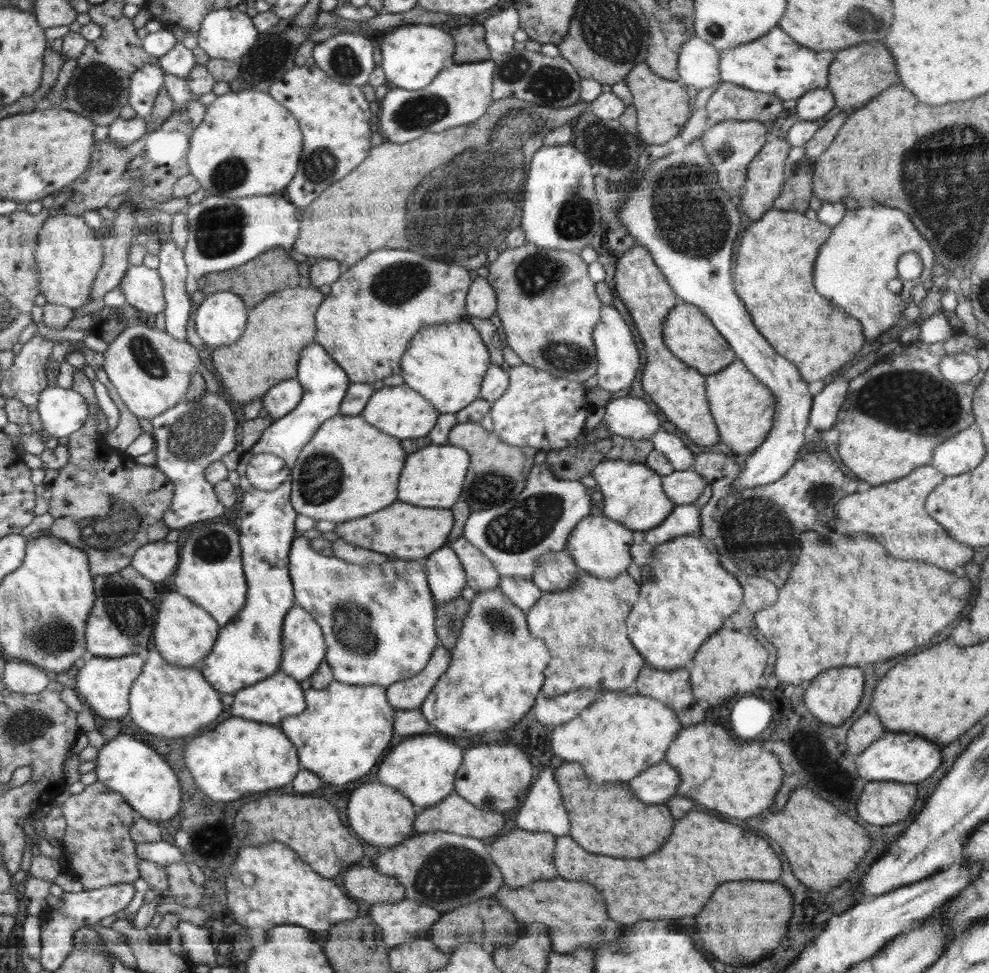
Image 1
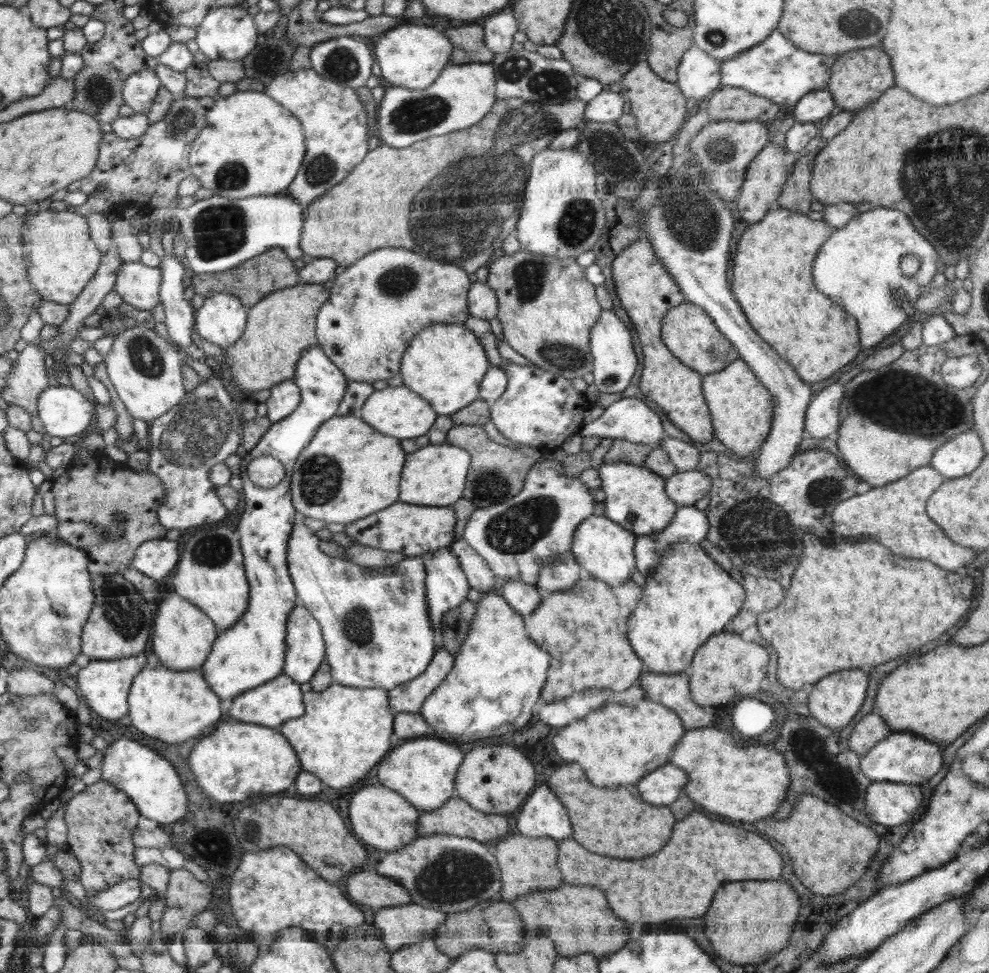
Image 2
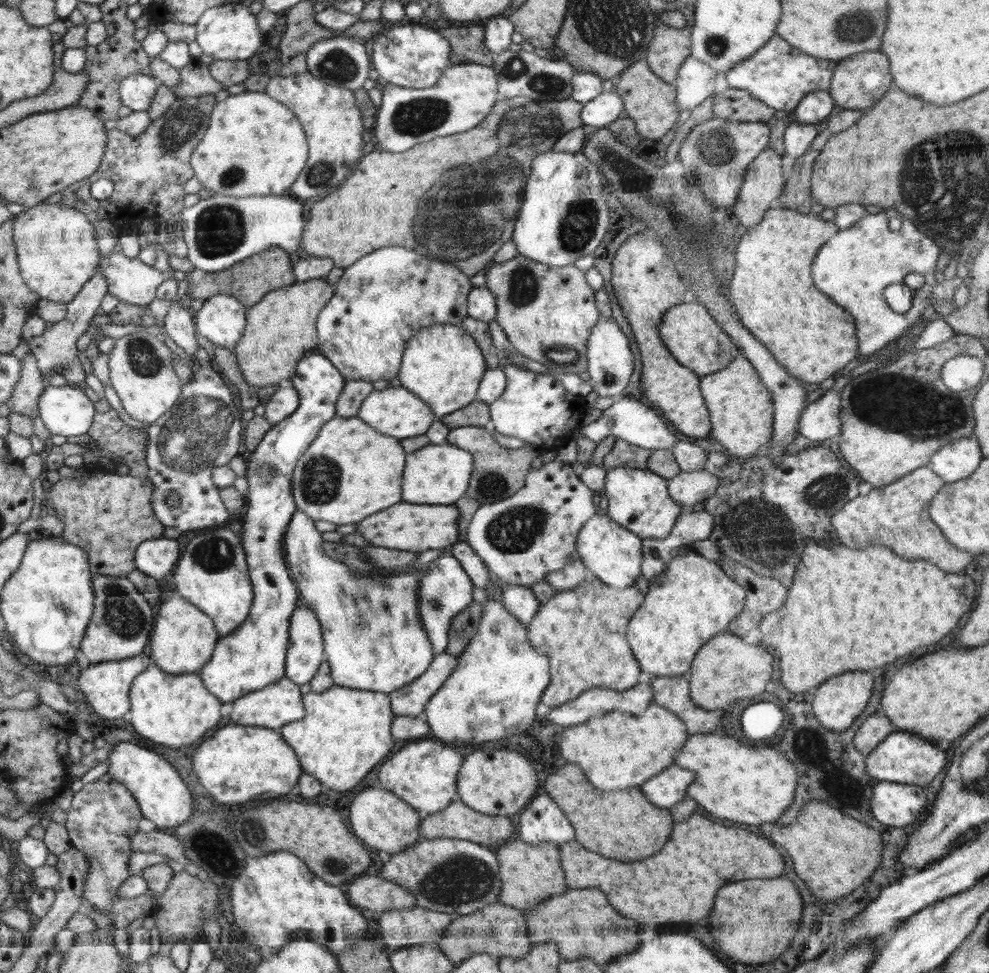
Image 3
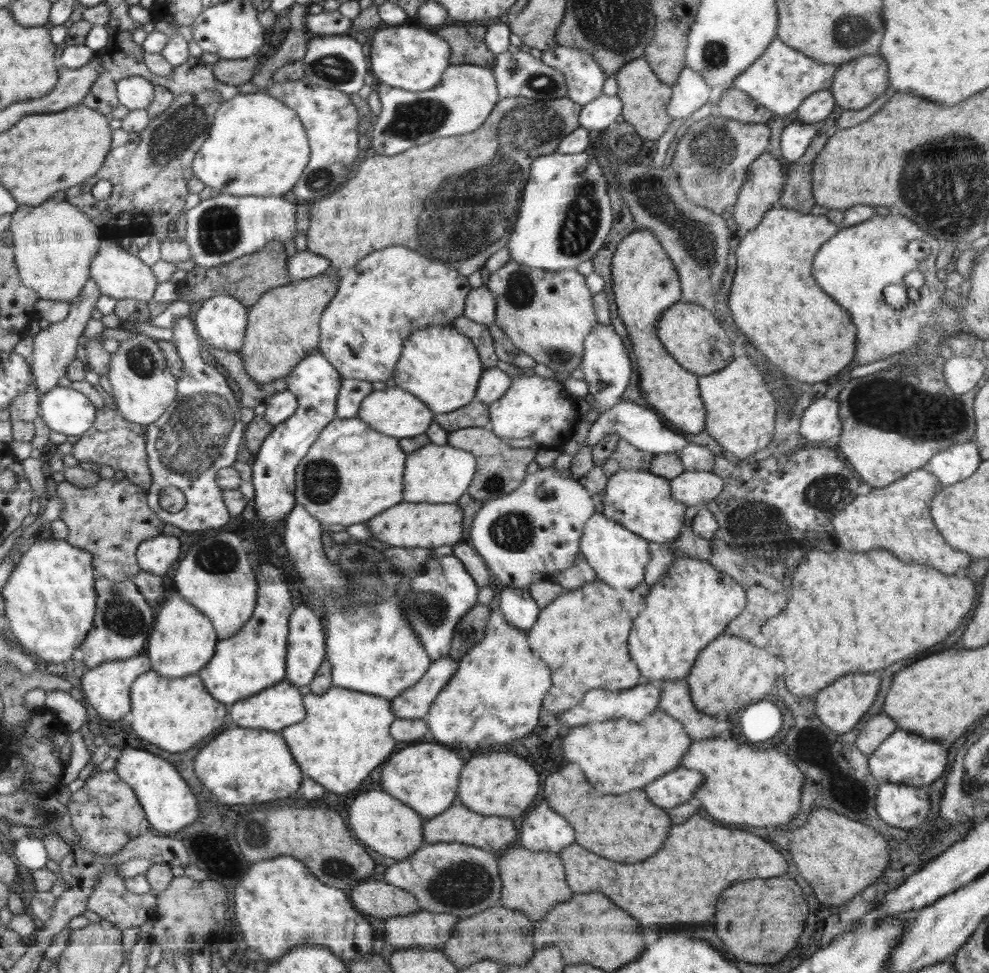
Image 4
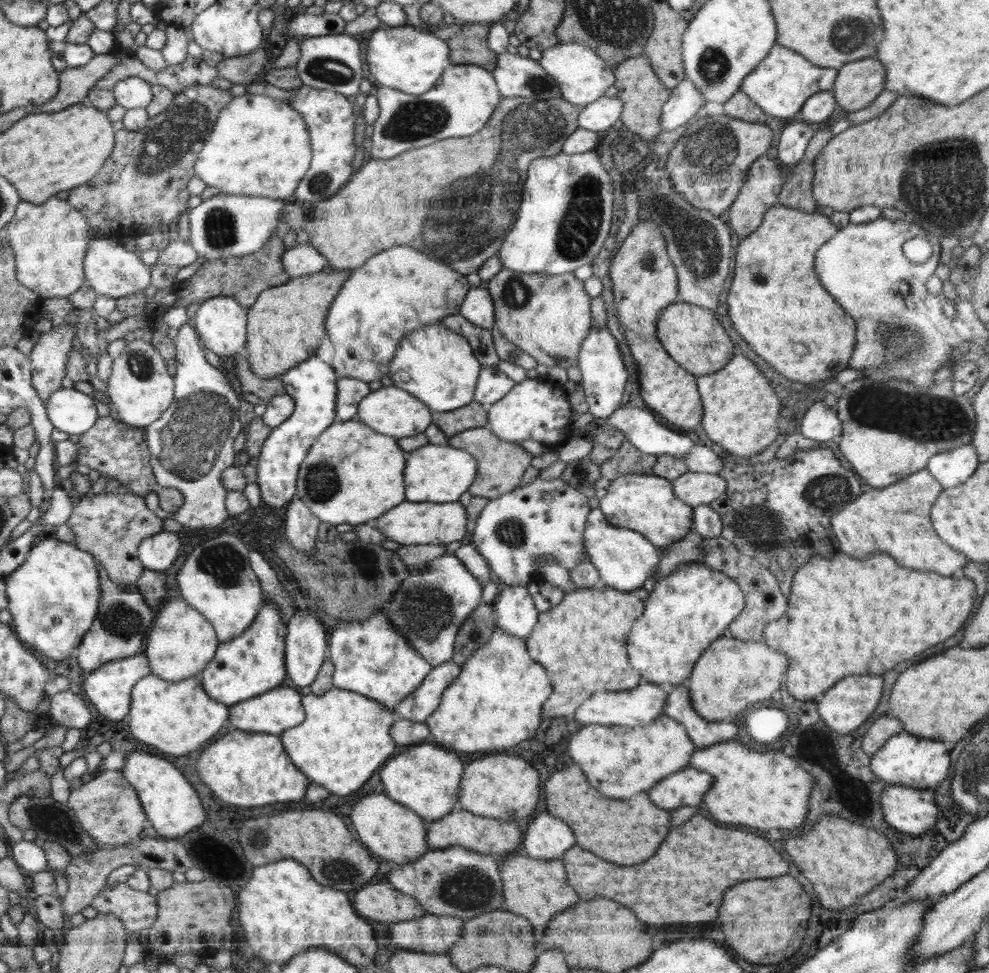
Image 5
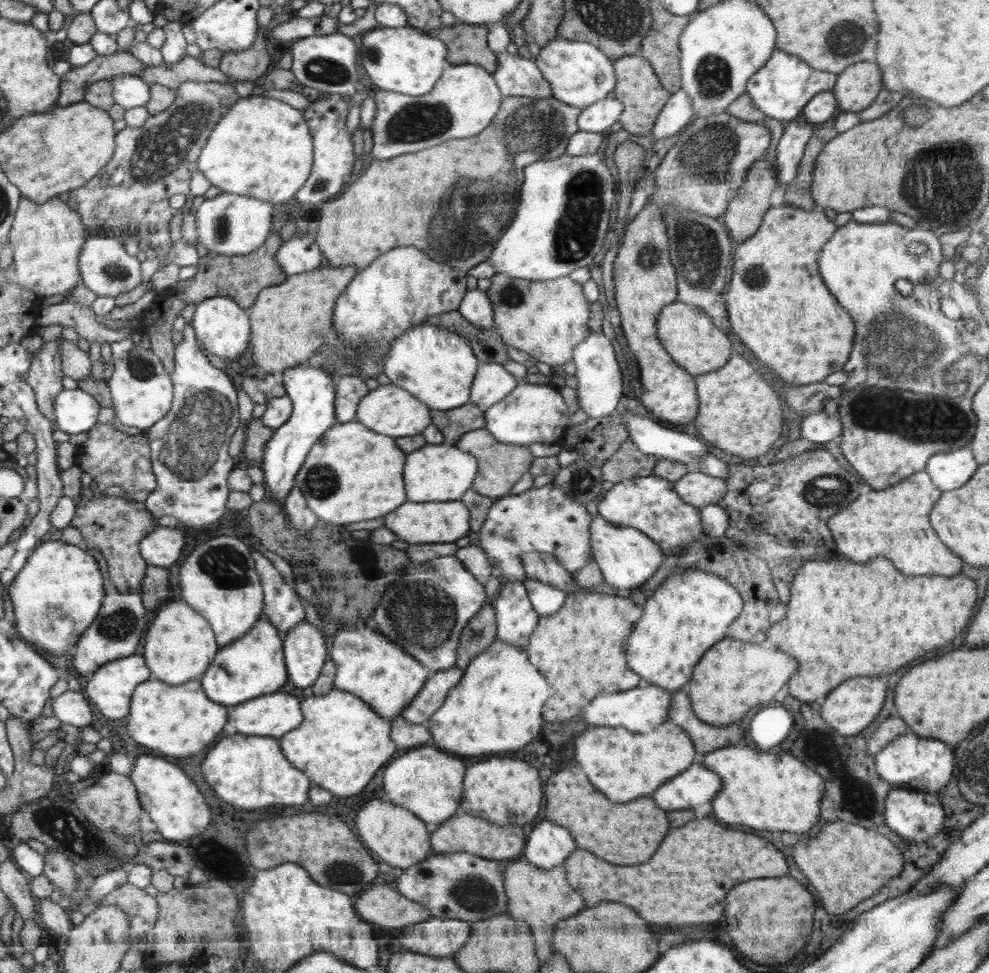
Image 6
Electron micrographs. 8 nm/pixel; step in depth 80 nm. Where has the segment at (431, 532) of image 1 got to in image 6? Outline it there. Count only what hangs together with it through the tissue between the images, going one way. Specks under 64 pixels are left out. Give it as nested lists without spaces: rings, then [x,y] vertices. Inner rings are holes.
[[[459,500],[448,502],[412,503],[404,502],[394,512],[390,512],[384,518],[384,524],[388,530],[400,541],[410,545],[426,543],[455,543],[456,540],[464,538],[469,532],[470,513],[468,508]]]

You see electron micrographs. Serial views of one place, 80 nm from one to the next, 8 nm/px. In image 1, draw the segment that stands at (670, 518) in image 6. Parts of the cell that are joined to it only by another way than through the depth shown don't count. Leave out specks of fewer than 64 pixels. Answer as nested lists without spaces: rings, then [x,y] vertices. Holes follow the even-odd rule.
[[[604,459],[594,468],[591,476],[596,480],[596,489],[604,496],[603,515],[622,523],[632,532],[656,528],[676,507],[676,504],[666,497],[662,477],[648,469],[645,463]]]

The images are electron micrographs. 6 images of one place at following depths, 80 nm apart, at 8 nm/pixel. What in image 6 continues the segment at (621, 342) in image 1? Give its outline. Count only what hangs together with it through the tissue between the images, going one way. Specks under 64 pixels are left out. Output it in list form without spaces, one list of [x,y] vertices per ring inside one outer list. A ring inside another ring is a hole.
[[[591,332],[574,347],[572,362],[576,365],[577,403],[590,418],[605,417],[616,413],[615,408],[622,397],[622,372],[616,352],[610,340],[601,332]]]

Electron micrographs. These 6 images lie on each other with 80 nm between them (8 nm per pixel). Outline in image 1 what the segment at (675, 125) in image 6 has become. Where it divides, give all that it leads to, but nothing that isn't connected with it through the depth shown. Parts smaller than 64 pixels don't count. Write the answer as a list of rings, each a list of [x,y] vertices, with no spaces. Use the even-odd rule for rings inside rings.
[[[691,34],[678,56],[679,82],[704,90],[717,86],[719,77],[719,53],[711,44],[704,42],[697,34]]]

